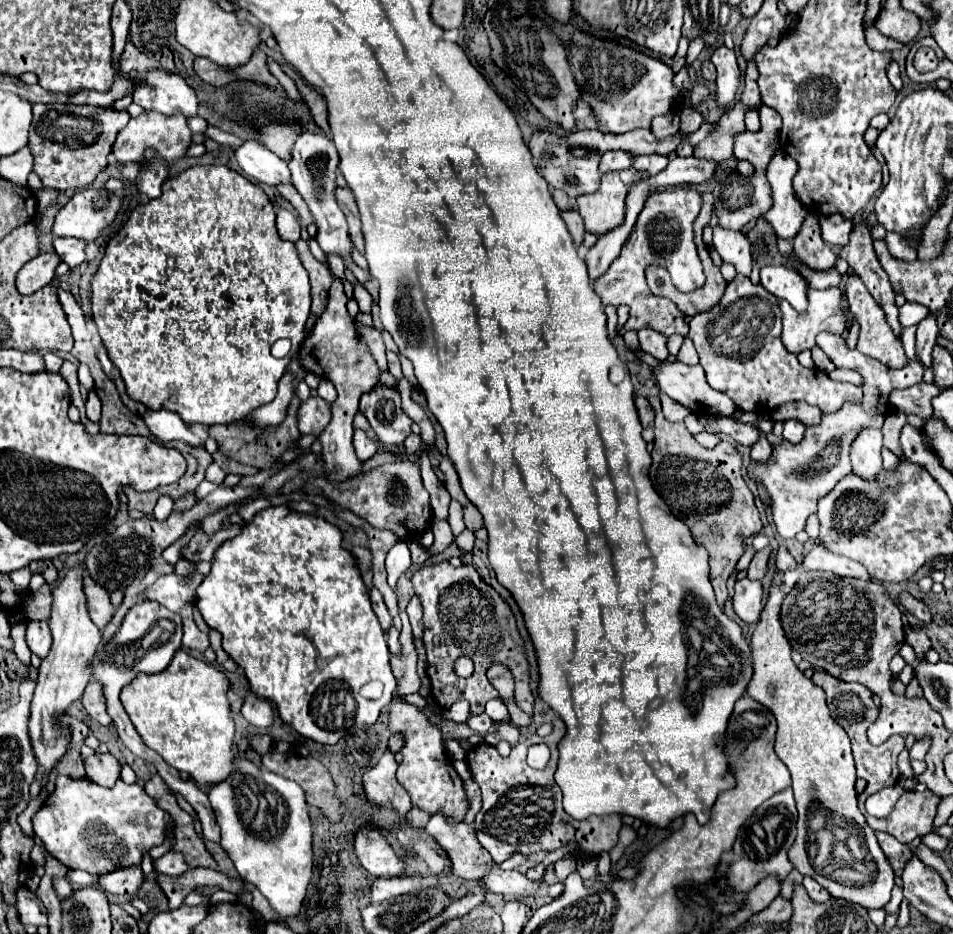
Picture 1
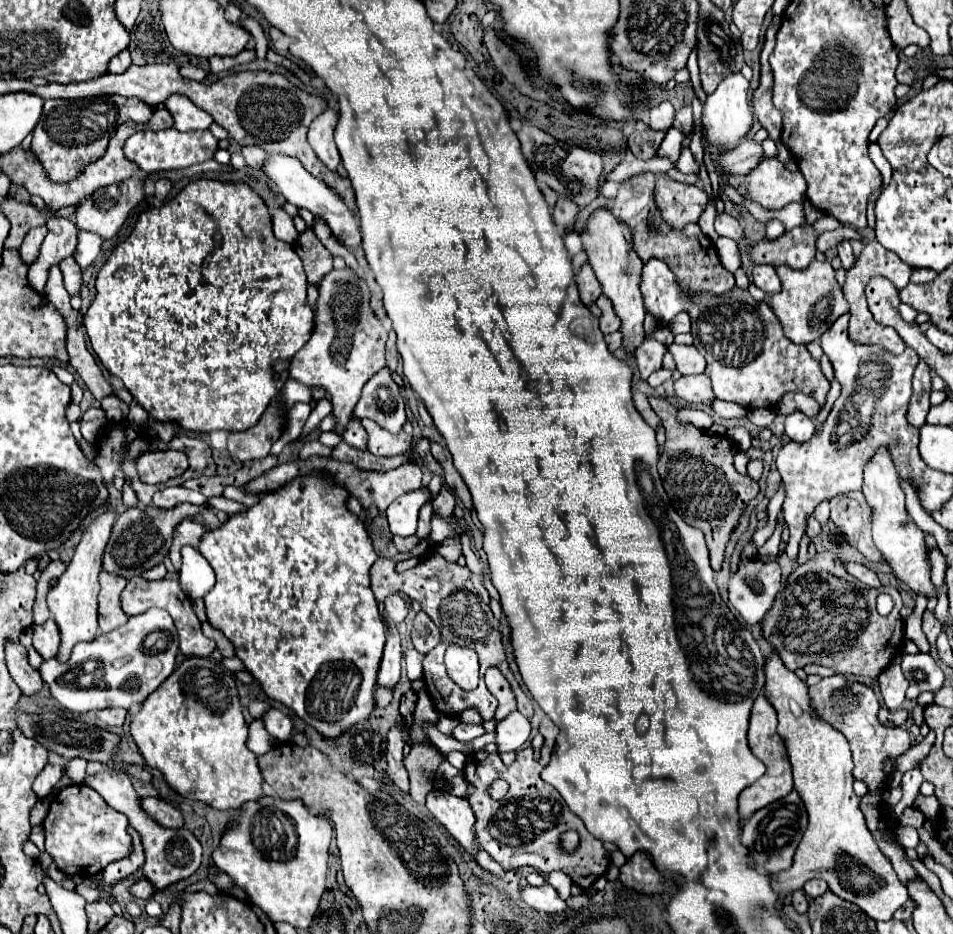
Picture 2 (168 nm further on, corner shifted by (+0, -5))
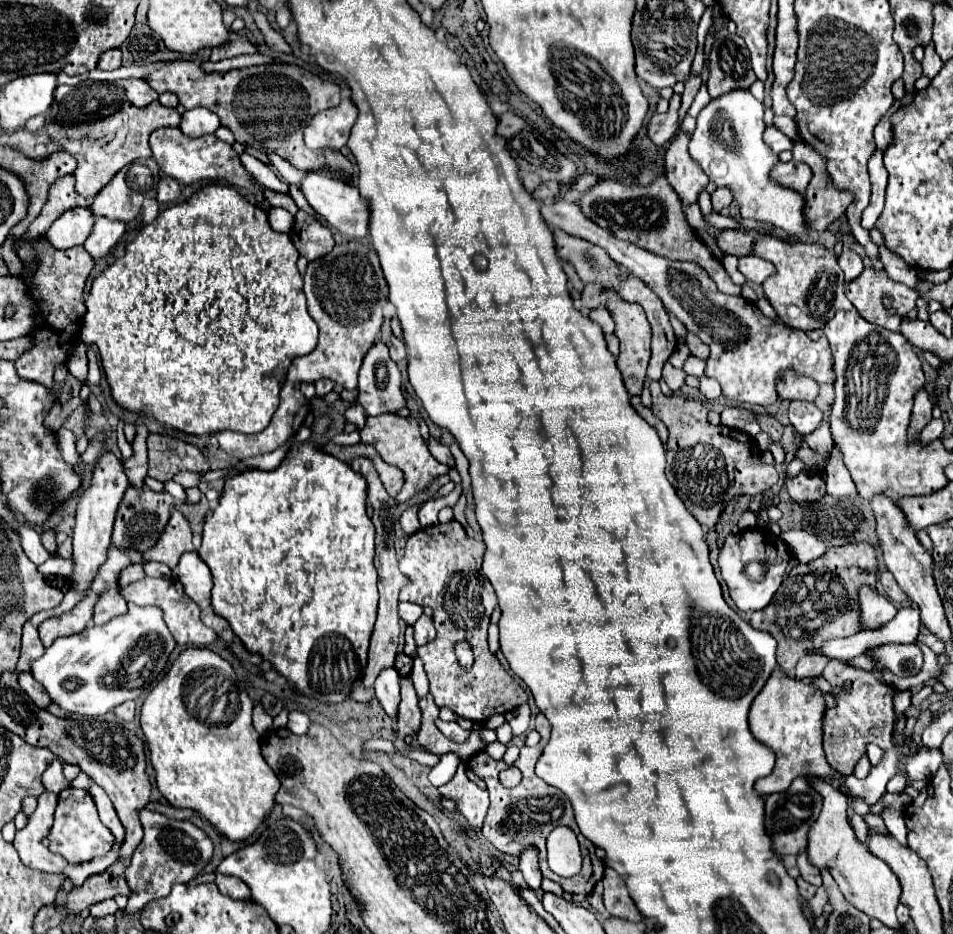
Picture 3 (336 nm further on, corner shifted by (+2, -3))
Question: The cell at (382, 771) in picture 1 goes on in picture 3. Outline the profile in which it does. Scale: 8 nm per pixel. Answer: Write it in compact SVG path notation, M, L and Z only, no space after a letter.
M411 675L401 677L401 705L399 705L399 717L397 717L397 731L395 735L399 739L413 735L419 731L419 723L421 723L421 711L417 707L417 693L411 681Z

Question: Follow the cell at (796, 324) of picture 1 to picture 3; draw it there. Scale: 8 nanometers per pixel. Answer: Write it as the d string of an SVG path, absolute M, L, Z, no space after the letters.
M759 233L753 243L753 255L759 255L775 265L775 275L765 279L763 289L765 297L787 327L801 331L823 329L823 325L839 309L853 309L851 301L845 297L845 279L841 267L837 265L837 257L825 247L803 241L787 243L771 233Z

